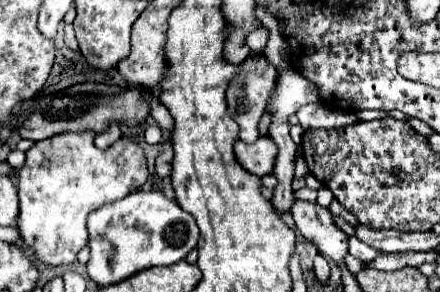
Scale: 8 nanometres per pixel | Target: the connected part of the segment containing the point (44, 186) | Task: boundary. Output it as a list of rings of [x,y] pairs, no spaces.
[[[93,131],[85,133],[61,133],[51,139],[35,143],[27,151],[25,165],[17,171],[17,189],[19,189],[19,217],[17,217],[17,229],[21,235],[23,245],[31,251],[31,255],[45,263],[45,265],[69,265],[77,259],[77,253],[83,245],[87,245],[87,215],[99,209],[103,203],[111,203],[117,199],[123,199],[137,187],[141,187],[147,179],[147,163],[143,149],[123,137],[115,145],[111,145],[107,151],[99,151],[93,145]]]

